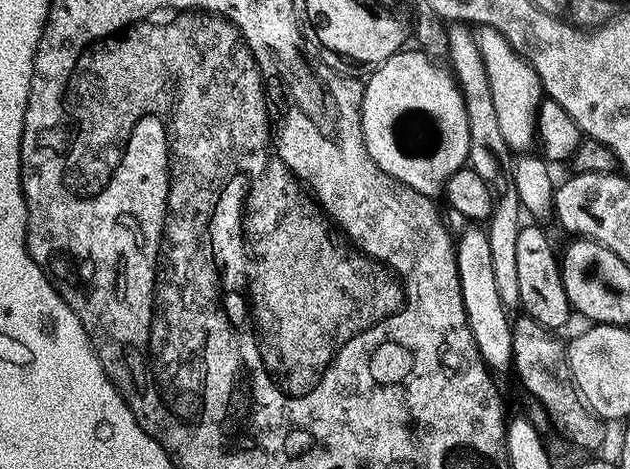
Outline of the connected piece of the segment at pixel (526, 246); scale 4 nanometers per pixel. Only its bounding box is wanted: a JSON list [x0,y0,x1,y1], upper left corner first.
[516,224,572,330]

